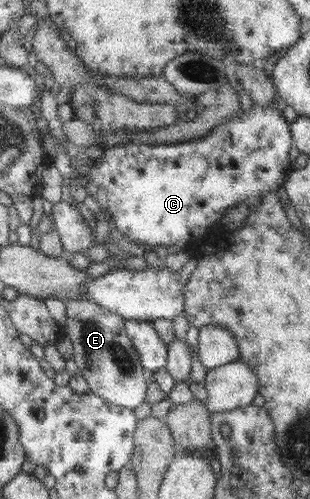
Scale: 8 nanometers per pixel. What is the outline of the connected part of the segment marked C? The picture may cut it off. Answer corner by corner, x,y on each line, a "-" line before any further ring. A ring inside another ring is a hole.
254,104
202,139
150,145
129,142
107,148
100,160
87,163
76,182
86,185
87,195
100,205
106,219
112,217
108,220
111,229
117,229
128,241
146,248
172,245
183,248
202,238
210,225
218,223
234,205
246,203
252,209
261,203
261,197
276,193
289,176
294,151
291,125
282,116
281,105
273,108

